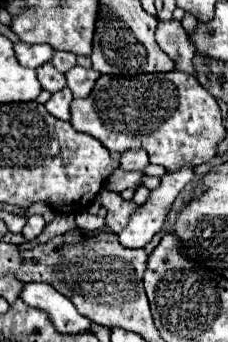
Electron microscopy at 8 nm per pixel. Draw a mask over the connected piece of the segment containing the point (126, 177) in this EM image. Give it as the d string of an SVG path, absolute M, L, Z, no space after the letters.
M115 170L111 176L109 176L109 182L105 182L105 188L111 190L111 192L123 192L127 188L131 190L137 190L141 186L141 180L143 180L143 172L127 172L127 170Z

